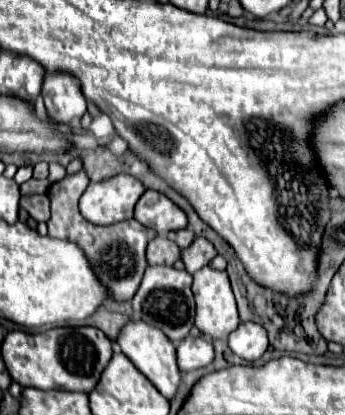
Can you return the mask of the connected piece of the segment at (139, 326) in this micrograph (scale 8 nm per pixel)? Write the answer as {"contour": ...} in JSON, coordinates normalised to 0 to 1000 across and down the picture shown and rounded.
{"contour":[[[371,771],[354,795],[342,800],[336,829],[348,834],[348,843],[388,872],[388,882],[458,935],[464,949],[475,949],[481,959],[499,959],[510,949],[516,920],[522,920],[522,887],[510,877],[510,839],[493,819],[481,819],[481,805],[412,771]]]}

